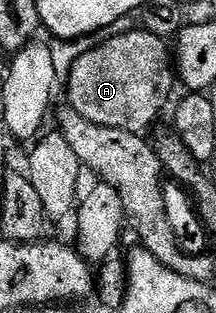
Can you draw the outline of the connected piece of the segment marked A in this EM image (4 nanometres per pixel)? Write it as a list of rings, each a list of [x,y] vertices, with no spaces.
[[[134,28],[83,53],[71,66],[69,77],[65,81],[70,109],[101,127],[119,128],[121,131],[144,135],[155,118],[165,110],[167,97],[175,79],[173,58],[167,46],[168,43],[154,33]]]

